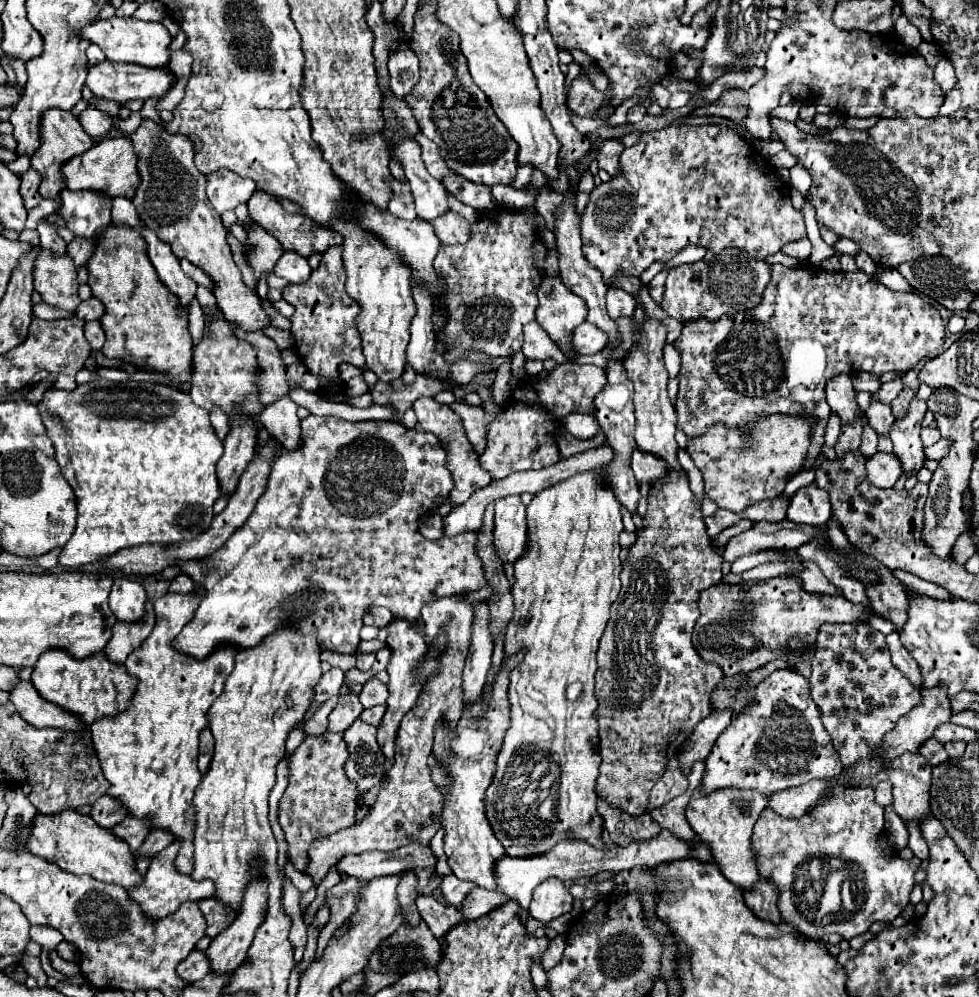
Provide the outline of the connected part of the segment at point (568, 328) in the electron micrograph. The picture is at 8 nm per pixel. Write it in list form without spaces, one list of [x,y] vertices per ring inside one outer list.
[[[545,277],[537,289],[537,297],[537,323],[557,343],[565,357],[573,361],[577,355],[571,347],[573,329],[587,319],[587,305],[575,293],[571,293],[563,281],[559,281],[559,277]]]

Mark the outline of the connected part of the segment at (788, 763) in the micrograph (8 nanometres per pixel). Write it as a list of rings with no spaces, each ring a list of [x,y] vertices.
[[[781,669],[771,673],[759,683],[755,701],[719,735],[715,747],[705,759],[701,793],[709,795],[723,787],[735,787],[735,789],[755,789],[767,795],[767,793],[777,793],[779,789],[791,789],[795,785],[803,785],[803,781],[835,779],[837,775],[841,775],[841,771],[843,765],[831,743],[829,733],[821,723],[819,707],[809,695],[809,681],[803,675],[795,673],[793,669]]]

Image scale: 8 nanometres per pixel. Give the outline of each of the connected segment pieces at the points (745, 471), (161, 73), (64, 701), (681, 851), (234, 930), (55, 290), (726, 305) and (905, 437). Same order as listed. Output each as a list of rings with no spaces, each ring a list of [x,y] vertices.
[[[771,415],[759,421],[749,437],[741,437],[727,425],[713,425],[703,437],[689,439],[687,453],[703,473],[705,493],[721,507],[743,513],[749,505],[783,493],[787,481],[803,469],[811,443],[809,417]]]
[[[105,59],[99,65],[89,67],[87,75],[87,87],[93,91],[95,97],[103,97],[109,101],[117,101],[119,105],[127,103],[129,99],[149,99],[149,97],[161,97],[171,87],[173,73],[165,69],[147,69],[141,65],[127,65],[127,63],[113,63]]]
[[[63,649],[45,651],[33,669],[31,681],[45,701],[67,709],[67,713],[83,717],[85,725],[93,725],[103,717],[115,717],[123,713],[123,709],[131,705],[131,697],[135,695],[137,687],[137,681],[127,675],[125,665],[111,663],[105,653],[77,661]]]
[[[661,831],[657,837],[651,841],[633,841],[627,847],[617,847],[617,849],[595,849],[587,841],[561,841],[555,849],[539,855],[539,857],[503,857],[497,867],[495,867],[495,877],[497,877],[497,889],[509,895],[511,899],[519,901],[523,909],[529,909],[531,902],[531,893],[533,889],[543,883],[549,877],[557,877],[561,881],[575,881],[581,877],[593,877],[603,871],[619,873],[619,871],[629,871],[633,867],[657,867],[667,861],[677,861],[685,859],[693,843],[687,843],[683,839],[677,839],[669,831]]]
[[[255,875],[249,881],[249,887],[245,891],[245,897],[243,897],[243,905],[241,905],[239,915],[235,917],[235,921],[219,937],[215,937],[211,941],[211,945],[205,951],[207,953],[207,959],[211,961],[211,971],[213,973],[233,973],[245,961],[247,951],[249,951],[249,945],[251,945],[253,935],[255,935],[255,929],[263,921],[265,905],[267,905],[267,881],[263,877],[259,877],[259,875]]]
[[[41,249],[33,267],[33,285],[43,297],[43,301],[53,307],[75,311],[81,303],[77,293],[77,269],[71,257],[67,257],[67,253],[55,257],[51,251]]]
[[[725,249],[723,253],[715,255],[713,261],[689,263],[671,269],[669,287],[665,287],[661,307],[669,317],[681,323],[697,321],[699,317],[719,321],[721,315],[733,315],[759,305],[763,299],[763,289],[769,281],[771,267],[765,261],[755,261],[751,255],[741,255],[739,249]]]
[[[915,397],[911,401],[907,413],[901,419],[895,419],[895,423],[891,425],[889,437],[895,445],[895,455],[901,461],[905,477],[917,475],[925,463],[923,443],[919,439],[925,413],[927,413],[927,401]]]

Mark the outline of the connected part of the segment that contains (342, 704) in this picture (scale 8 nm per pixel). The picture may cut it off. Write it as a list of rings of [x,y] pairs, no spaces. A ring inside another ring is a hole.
[[[347,693],[339,697],[337,707],[329,713],[329,731],[343,733],[363,711],[363,705],[359,703],[359,697],[355,693]]]

